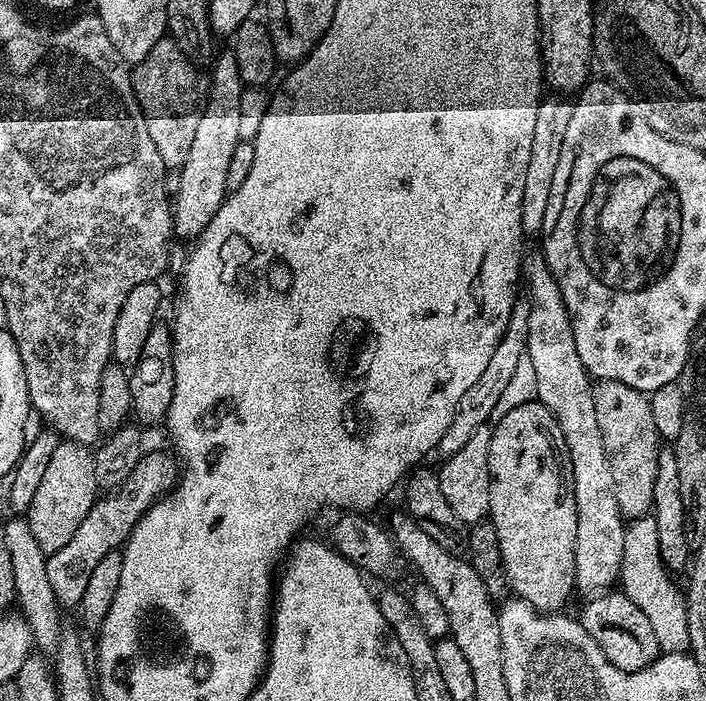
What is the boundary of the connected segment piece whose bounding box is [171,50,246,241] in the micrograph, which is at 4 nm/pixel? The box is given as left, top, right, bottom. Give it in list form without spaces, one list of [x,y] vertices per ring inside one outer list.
[[[224,50],[220,57],[215,57],[216,65],[212,68],[212,80],[207,81],[206,95],[204,98],[204,109],[198,118],[198,127],[194,134],[194,142],[190,145],[190,154],[186,154],[186,162],[180,165],[178,171],[180,181],[178,182],[178,194],[171,201],[172,205],[172,230],[177,237],[191,241],[193,238],[199,238],[210,226],[214,214],[222,206],[226,190],[226,173],[230,166],[230,157],[234,155],[234,146],[240,144],[240,135],[238,134],[238,125],[240,124],[239,111],[244,93],[245,84],[240,81],[238,74],[238,58],[234,58],[231,50]]]

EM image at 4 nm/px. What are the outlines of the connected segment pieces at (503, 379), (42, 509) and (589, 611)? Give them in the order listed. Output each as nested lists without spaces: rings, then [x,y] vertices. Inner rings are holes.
[[[518,298],[510,310],[510,322],[498,346],[494,346],[494,355],[490,357],[490,363],[482,369],[482,374],[478,374],[478,379],[468,387],[466,394],[462,394],[462,402],[458,402],[458,410],[454,410],[454,418],[450,426],[446,426],[446,434],[442,434],[438,442],[436,452],[442,454],[441,457],[447,458],[462,450],[462,446],[466,446],[467,440],[474,435],[474,430],[492,420],[494,406],[498,402],[498,397],[502,395],[502,389],[510,382],[510,377],[518,366],[518,358],[528,351],[526,322],[530,322],[530,302],[526,298]]]
[[[64,440],[50,454],[50,463],[42,477],[42,483],[34,493],[26,513],[26,521],[35,541],[42,550],[51,554],[62,550],[70,538],[74,538],[74,530],[82,526],[82,518],[90,514],[90,506],[98,499],[98,489],[94,478],[94,455],[85,445],[75,444],[72,440]]]
[[[609,590],[603,594],[593,595],[589,600],[592,601],[578,613],[579,622],[586,634],[590,634],[594,642],[598,642],[598,650],[602,650],[602,654],[606,654],[606,658],[610,658],[610,662],[614,662],[618,670],[637,672],[653,664],[662,655],[658,638],[654,638],[654,630],[650,627],[646,614],[642,614],[642,610],[638,610],[638,606],[634,606],[634,602],[630,602],[630,598],[626,598],[623,591]]]

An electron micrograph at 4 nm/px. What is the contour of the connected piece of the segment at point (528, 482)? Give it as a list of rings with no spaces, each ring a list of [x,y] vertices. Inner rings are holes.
[[[533,402],[526,406],[518,406],[506,414],[506,418],[495,421],[492,437],[490,438],[490,510],[488,511],[490,522],[496,527],[498,534],[498,546],[502,546],[502,562],[508,575],[508,583],[511,591],[519,599],[525,600],[530,606],[534,606],[537,612],[545,614],[556,614],[576,588],[576,563],[574,554],[576,553],[576,535],[578,534],[578,514],[576,513],[576,503],[574,502],[574,482],[572,481],[572,467],[570,466],[570,454],[566,446],[566,438],[562,438],[562,430],[558,430],[558,422],[550,410],[539,402]]]

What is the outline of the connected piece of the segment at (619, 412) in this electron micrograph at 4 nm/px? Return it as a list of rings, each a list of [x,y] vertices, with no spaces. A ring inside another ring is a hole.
[[[596,380],[592,385],[594,410],[598,410],[598,430],[602,430],[602,446],[606,446],[606,462],[610,462],[610,475],[614,478],[614,498],[618,498],[620,515],[629,521],[647,516],[653,511],[654,480],[658,472],[658,456],[662,441],[658,430],[654,430],[654,417],[650,415],[650,402],[643,392],[626,386],[626,382]]]

